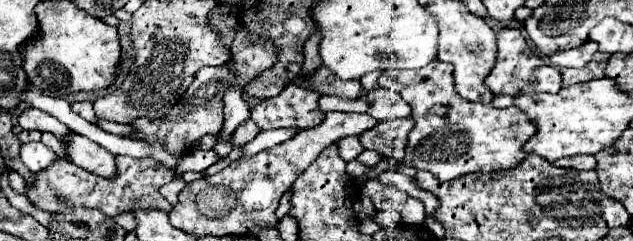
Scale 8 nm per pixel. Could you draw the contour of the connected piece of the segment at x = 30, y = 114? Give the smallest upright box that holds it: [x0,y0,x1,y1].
[18,108,70,142]

